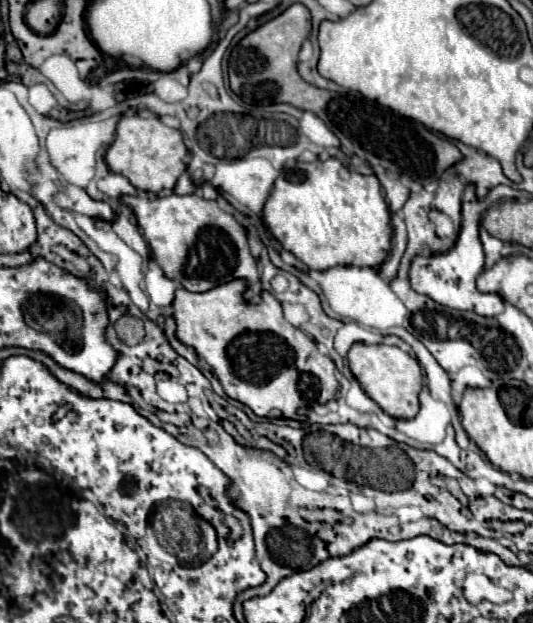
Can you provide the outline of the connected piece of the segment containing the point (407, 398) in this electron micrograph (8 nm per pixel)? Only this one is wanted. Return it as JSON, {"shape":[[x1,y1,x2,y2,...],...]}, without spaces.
{"shape":[[357,342,351,346,349,354,349,368,361,388,379,404,383,412,387,412,393,418,413,418,419,412,419,392,421,392,421,382,423,382,423,372,419,362,403,352,397,346,385,346,385,344,363,344]]}

